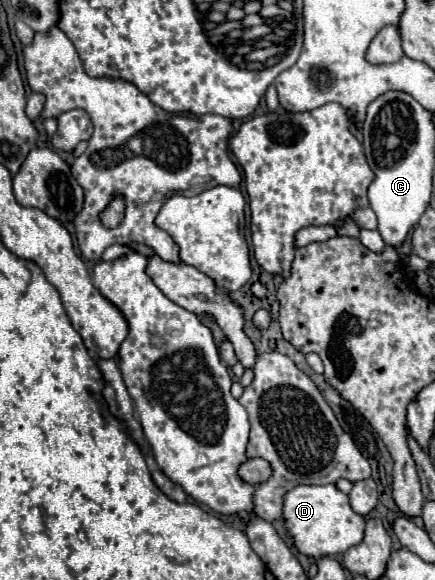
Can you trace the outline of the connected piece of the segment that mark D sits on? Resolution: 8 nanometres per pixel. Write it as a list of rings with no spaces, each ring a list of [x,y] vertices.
[[[296,485],[284,495],[284,529],[302,555],[320,559],[326,555],[344,553],[348,547],[360,543],[364,537],[364,517],[352,511],[348,495],[338,491],[336,485]]]

